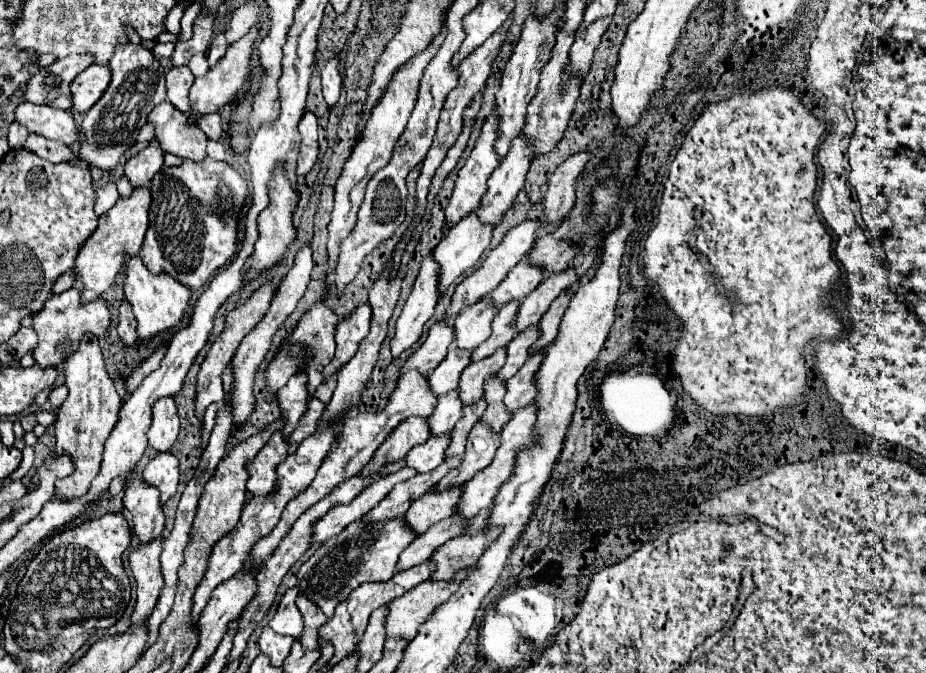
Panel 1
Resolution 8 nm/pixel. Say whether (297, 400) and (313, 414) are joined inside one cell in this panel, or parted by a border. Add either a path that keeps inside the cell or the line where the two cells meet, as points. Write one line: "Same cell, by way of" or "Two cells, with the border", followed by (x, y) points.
Two cells, with the border (288, 438), (296, 429), (304, 412), (306, 412), (309, 399)

